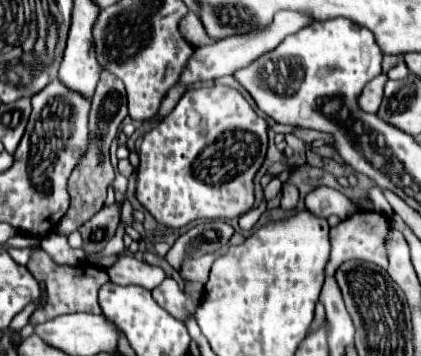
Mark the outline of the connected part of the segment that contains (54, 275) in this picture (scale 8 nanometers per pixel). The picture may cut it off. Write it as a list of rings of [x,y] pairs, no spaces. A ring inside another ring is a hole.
[[[37,250],[31,256],[27,268],[39,282],[45,282],[45,288],[49,292],[47,306],[41,308],[41,310],[35,310],[31,315],[29,323],[32,325],[47,322],[61,314],[69,314],[69,312],[101,314],[101,308],[99,308],[99,302],[97,302],[97,292],[105,282],[109,282],[109,276],[107,276],[107,272],[103,268],[95,268],[95,266],[91,266],[87,262],[85,262],[85,270],[79,268],[79,266],[77,268],[57,266],[57,264],[53,264],[53,260],[43,250]],[[34,316],[37,323],[34,323]]]

